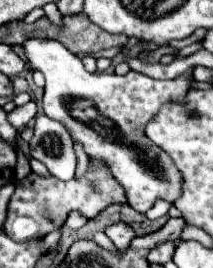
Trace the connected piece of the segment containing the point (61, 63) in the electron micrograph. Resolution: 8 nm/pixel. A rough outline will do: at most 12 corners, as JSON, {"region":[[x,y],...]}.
{"region":[[25,41],[45,115],[103,157],[127,203],[175,203],[183,173],[145,125],[173,81],[89,73],[59,41]]}

